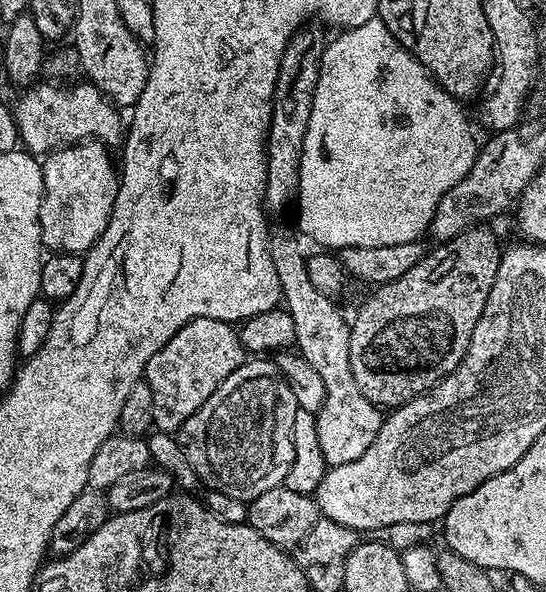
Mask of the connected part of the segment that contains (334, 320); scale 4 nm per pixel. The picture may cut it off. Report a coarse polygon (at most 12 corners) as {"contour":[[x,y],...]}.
{"contour":[[275,228],[270,258],[297,352],[324,381],[316,435],[327,466],[372,447],[384,413],[356,387],[350,321]]}

